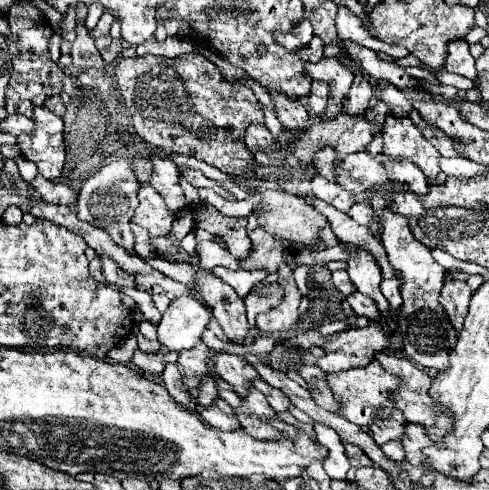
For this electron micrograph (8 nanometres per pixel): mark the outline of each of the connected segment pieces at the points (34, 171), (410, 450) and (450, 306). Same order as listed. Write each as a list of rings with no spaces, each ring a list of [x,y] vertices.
[[[18,157],[16,162],[19,172],[24,180],[30,182],[38,174],[38,169],[35,163],[27,160],[26,158]]]
[[[407,424],[405,428],[405,438],[403,438],[403,448],[407,454],[407,462],[413,466],[423,466],[427,462],[427,456],[423,456],[423,448],[427,444],[433,444],[425,432],[423,426],[419,424]]]
[[[453,280],[453,282],[447,282],[443,288],[441,288],[441,298],[439,302],[443,304],[443,308],[447,310],[449,314],[449,320],[451,324],[461,330],[463,326],[463,320],[469,312],[469,300],[471,300],[471,294],[473,290],[469,288],[467,282],[459,282],[459,280]]]

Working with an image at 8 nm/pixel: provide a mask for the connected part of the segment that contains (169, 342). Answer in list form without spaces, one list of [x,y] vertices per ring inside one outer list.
[[[179,296],[171,300],[157,328],[159,342],[167,350],[185,350],[195,348],[201,342],[201,334],[207,330],[211,322],[211,308],[193,298]]]

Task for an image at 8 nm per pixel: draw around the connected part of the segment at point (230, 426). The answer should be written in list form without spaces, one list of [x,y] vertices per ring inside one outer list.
[[[217,400],[213,406],[209,408],[203,408],[203,406],[197,406],[201,418],[211,424],[213,428],[219,428],[219,430],[241,430],[243,426],[239,424],[239,420],[235,420],[235,412],[233,408],[225,402],[225,400]]]

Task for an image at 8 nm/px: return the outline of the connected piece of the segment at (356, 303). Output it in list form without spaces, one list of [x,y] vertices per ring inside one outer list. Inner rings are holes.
[[[361,292],[349,294],[349,296],[347,296],[347,302],[351,304],[351,308],[355,310],[357,316],[367,316],[369,320],[377,320],[377,318],[381,316],[379,310],[377,310],[377,306],[375,306],[375,302],[373,302],[369,296],[361,294]]]

